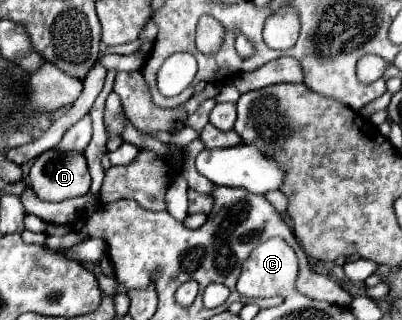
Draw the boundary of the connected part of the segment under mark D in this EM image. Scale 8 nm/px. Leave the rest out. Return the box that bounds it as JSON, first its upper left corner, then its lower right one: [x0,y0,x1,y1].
[30,150,90,202]

